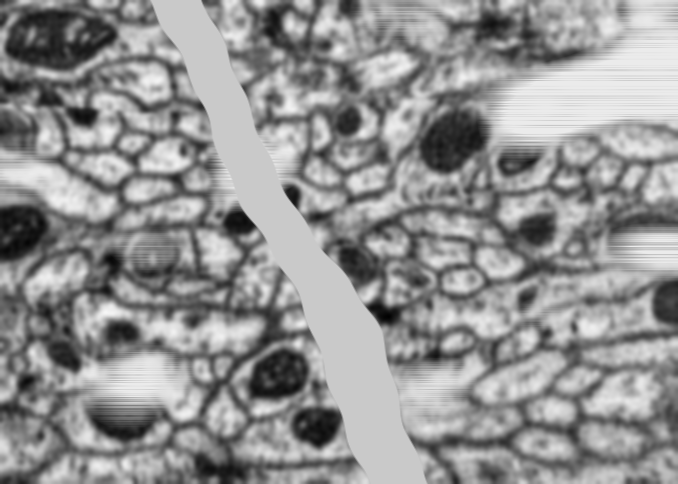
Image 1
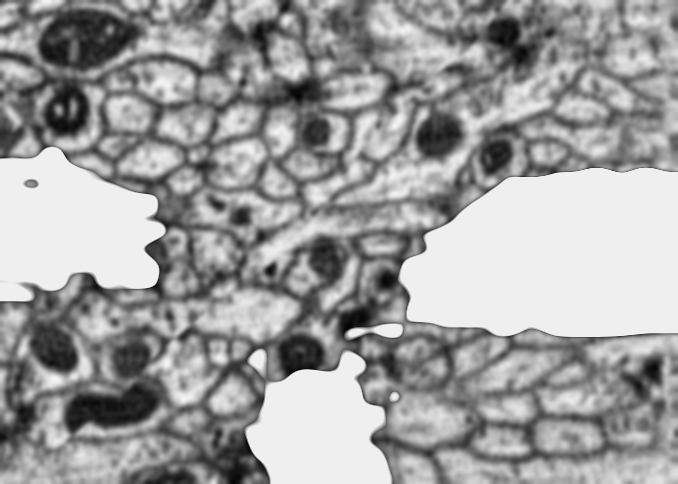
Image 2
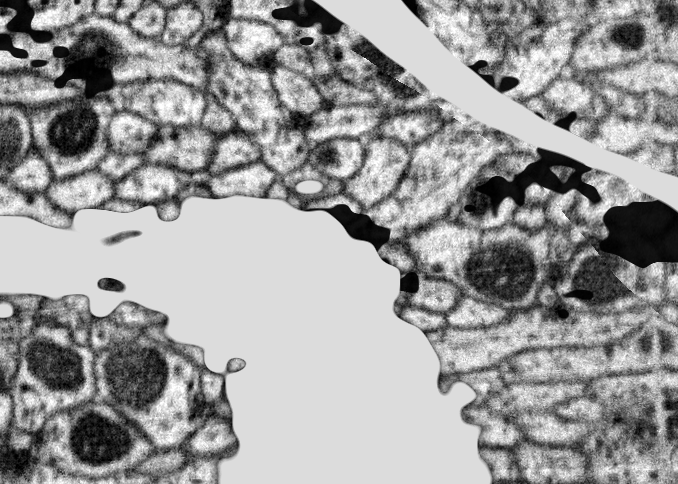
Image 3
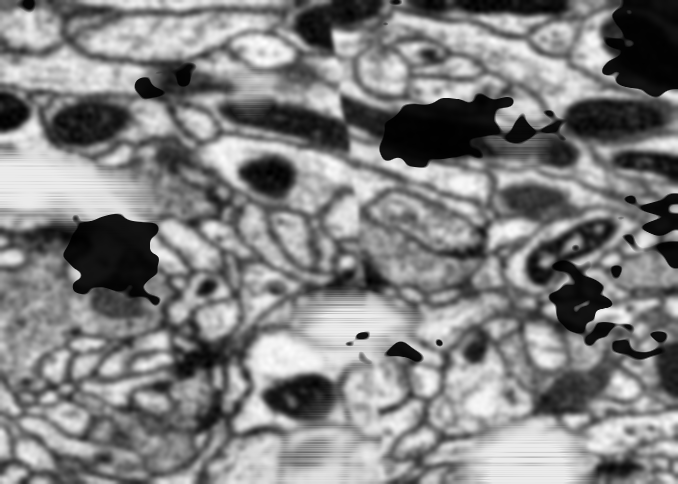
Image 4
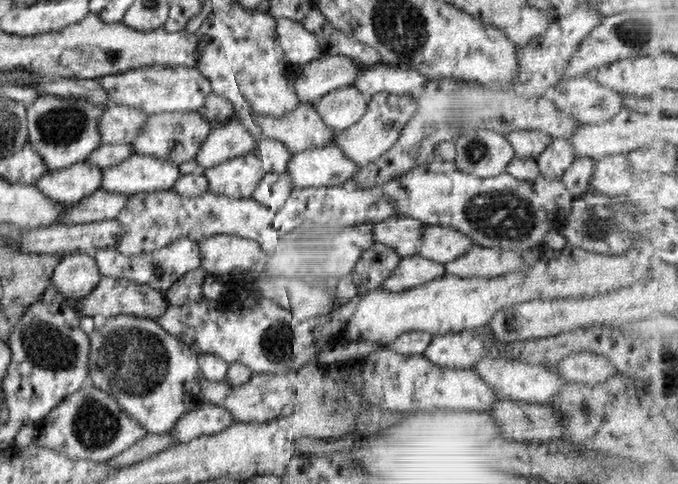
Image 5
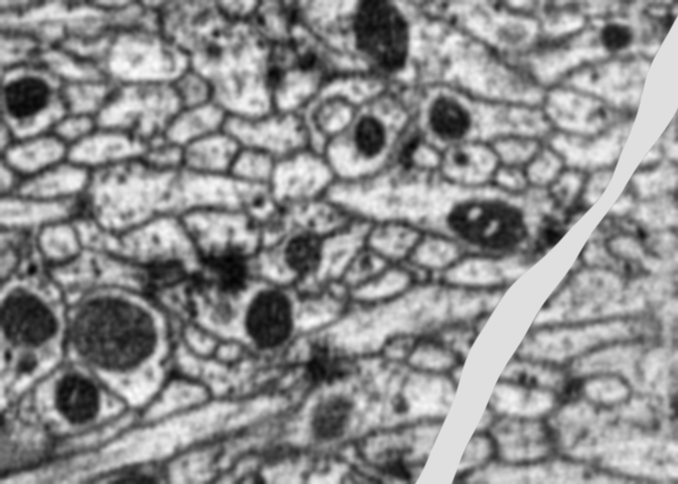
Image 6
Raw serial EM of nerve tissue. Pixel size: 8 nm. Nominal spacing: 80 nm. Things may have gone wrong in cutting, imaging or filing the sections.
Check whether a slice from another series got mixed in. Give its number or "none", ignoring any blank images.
4

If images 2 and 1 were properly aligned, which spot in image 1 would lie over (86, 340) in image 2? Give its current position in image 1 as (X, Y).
(88, 341)

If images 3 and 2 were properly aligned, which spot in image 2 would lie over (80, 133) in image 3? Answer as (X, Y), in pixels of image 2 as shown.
(68, 116)

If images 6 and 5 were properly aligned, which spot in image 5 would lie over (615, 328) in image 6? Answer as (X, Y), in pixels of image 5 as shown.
(604, 306)

